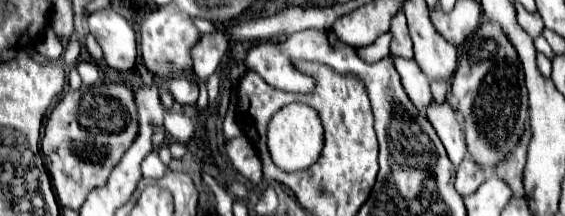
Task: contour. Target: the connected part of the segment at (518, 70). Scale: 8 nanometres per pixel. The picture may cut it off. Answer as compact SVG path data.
M484 21L460 47L458 69L452 77L452 99L456 99L456 111L464 115L466 143L468 153L472 155L460 163L456 173L456 191L466 197L486 181L486 171L480 165L494 167L500 159L504 159L504 155L508 155L522 137L528 121L524 69L516 49L508 43L508 37L498 23Z

